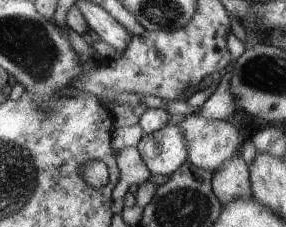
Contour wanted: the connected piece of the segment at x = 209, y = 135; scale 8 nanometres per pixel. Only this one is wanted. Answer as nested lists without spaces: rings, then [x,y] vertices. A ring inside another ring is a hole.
[[[187,115],[178,127],[182,129],[183,136],[186,137],[188,161],[196,167],[207,169],[212,174],[222,167],[222,164],[233,155],[241,152],[245,136],[241,129],[235,128],[229,121],[221,119],[207,119],[199,115]]]

